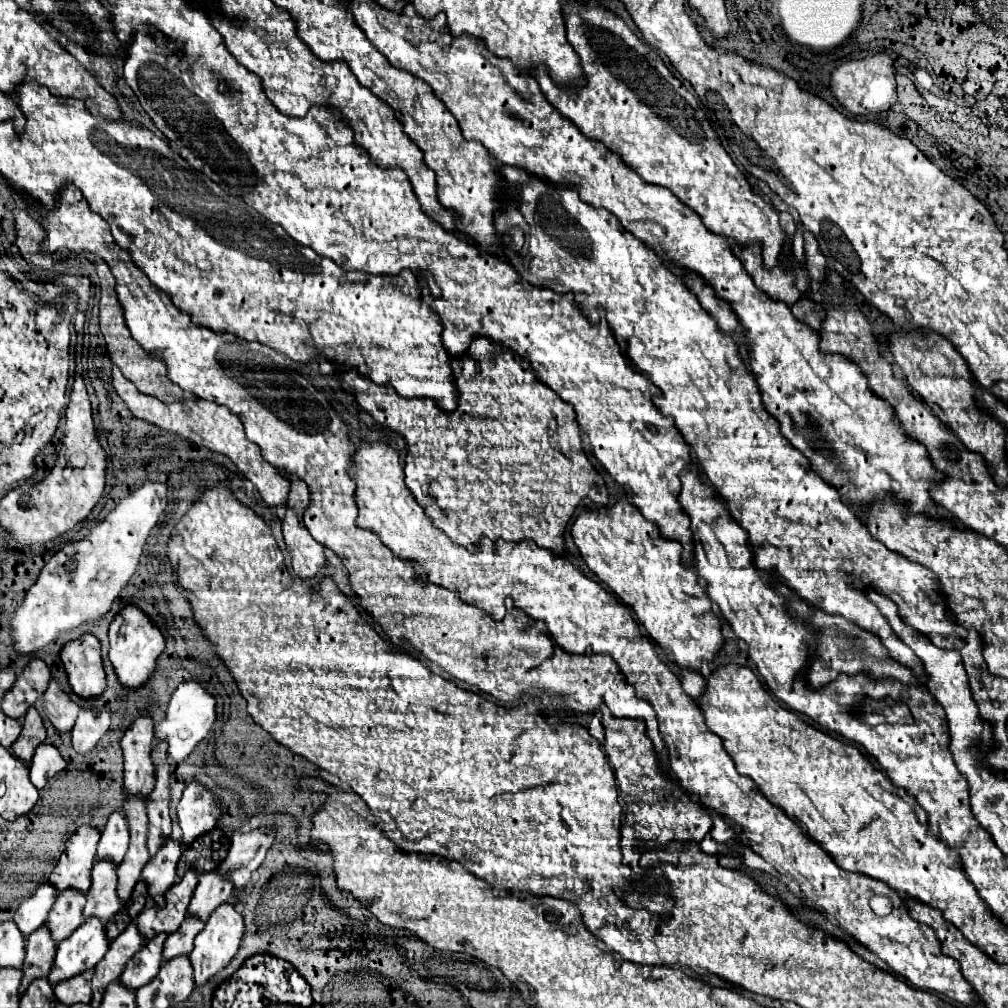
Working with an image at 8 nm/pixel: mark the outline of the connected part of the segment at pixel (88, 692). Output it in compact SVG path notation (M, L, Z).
M82 634L78 640L66 642L60 658L64 662L72 690L82 698L100 696L106 686L104 664L100 656L100 640L94 634Z

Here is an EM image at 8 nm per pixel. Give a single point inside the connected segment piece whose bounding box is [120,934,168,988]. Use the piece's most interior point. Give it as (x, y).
(144, 966)

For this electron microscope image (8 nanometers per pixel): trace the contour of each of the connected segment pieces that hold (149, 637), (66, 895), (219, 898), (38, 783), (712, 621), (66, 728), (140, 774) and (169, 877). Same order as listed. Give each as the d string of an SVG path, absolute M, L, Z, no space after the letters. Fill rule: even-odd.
M126 604L114 616L114 620L110 624L110 652L108 652L108 656L110 656L110 662L116 670L116 674L118 674L118 680L124 686L138 688L140 684L144 684L154 674L156 658L162 654L162 648L164 648L164 636L160 632L160 628L138 606Z
M66 888L58 894L58 900L46 920L56 942L68 938L84 920L84 892L76 892L76 888Z
M220 870L216 872L204 872L204 876L198 878L198 886L192 894L188 914L196 914L202 920L208 920L208 916L224 902L230 902L234 888L232 882L226 876L220 876Z
M40 744L34 752L34 758L30 762L30 780L32 784L42 790L48 778L58 774L66 768L66 760L62 758L60 750L54 744Z
M626 500L594 510L584 508L570 532L588 568L632 606L638 622L672 662L698 672L702 662L714 658L724 642L720 620L712 608L712 600L698 586L696 570L684 568L680 560L682 546L676 540L664 538L656 524L644 520L642 512Z
M52 678L42 698L44 698L44 714L54 724L54 728L58 732L70 732L80 710L80 706L72 700L72 696L62 690L56 678Z
M150 714L138 716L122 736L124 750L124 790L148 796L154 788L154 766L150 750L154 742L154 720Z
M168 836L164 844L160 846L160 852L152 856L142 870L142 880L148 884L150 898L162 906L164 904L164 892L176 884L176 866L182 854L182 842Z

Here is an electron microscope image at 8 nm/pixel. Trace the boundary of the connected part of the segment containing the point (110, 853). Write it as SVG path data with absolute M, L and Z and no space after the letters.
M122 812L110 814L106 828L102 830L102 838L98 844L98 858L112 858L114 862L122 862L124 854L128 852L128 822Z

